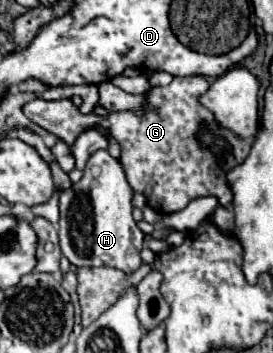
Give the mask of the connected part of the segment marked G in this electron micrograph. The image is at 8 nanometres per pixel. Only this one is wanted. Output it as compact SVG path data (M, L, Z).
M200 75L174 77L174 81L166 87L150 87L144 95L142 115L134 111L110 113L108 117L100 117L96 113L82 115L70 99L34 99L24 105L24 115L66 145L72 145L78 135L88 129L106 129L120 145L120 159L130 187L136 193L142 193L148 207L156 213L178 213L190 201L208 195L216 197L222 207L228 207L232 203L232 191L222 165L228 165L228 171L232 171L244 163L251 145L250 141L244 141L214 123L214 115L200 103L200 95L204 95L208 87L208 79Z

